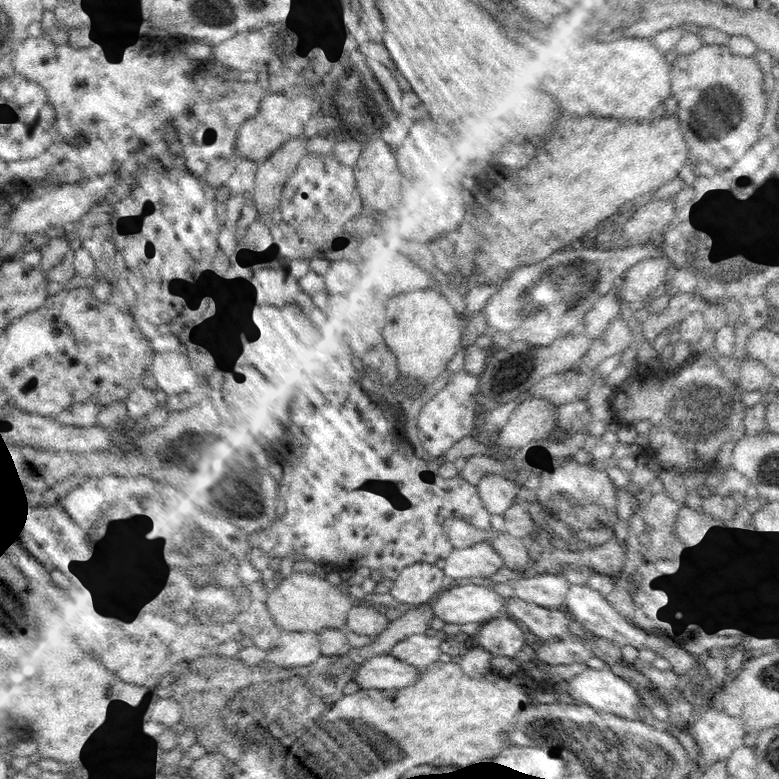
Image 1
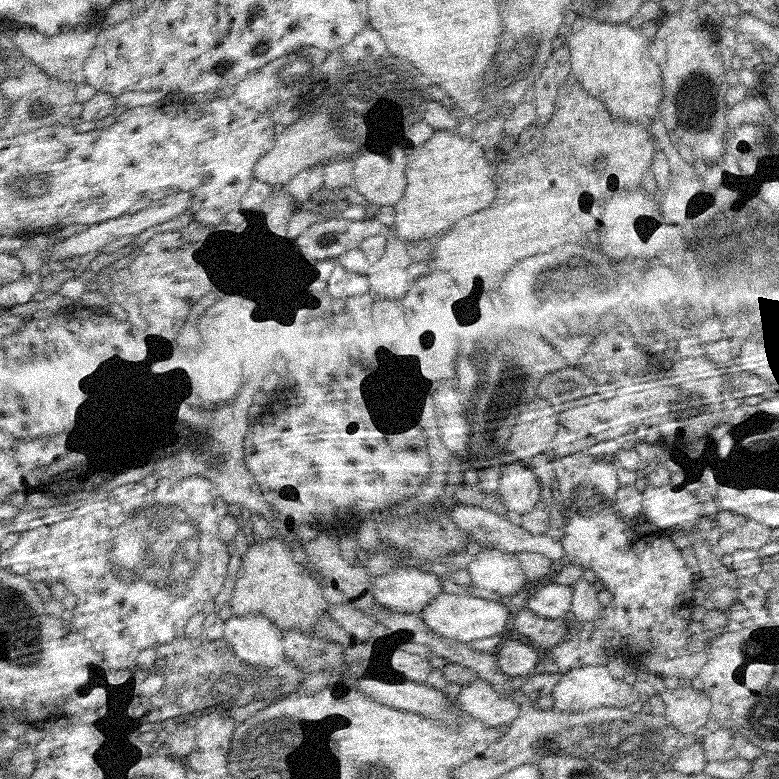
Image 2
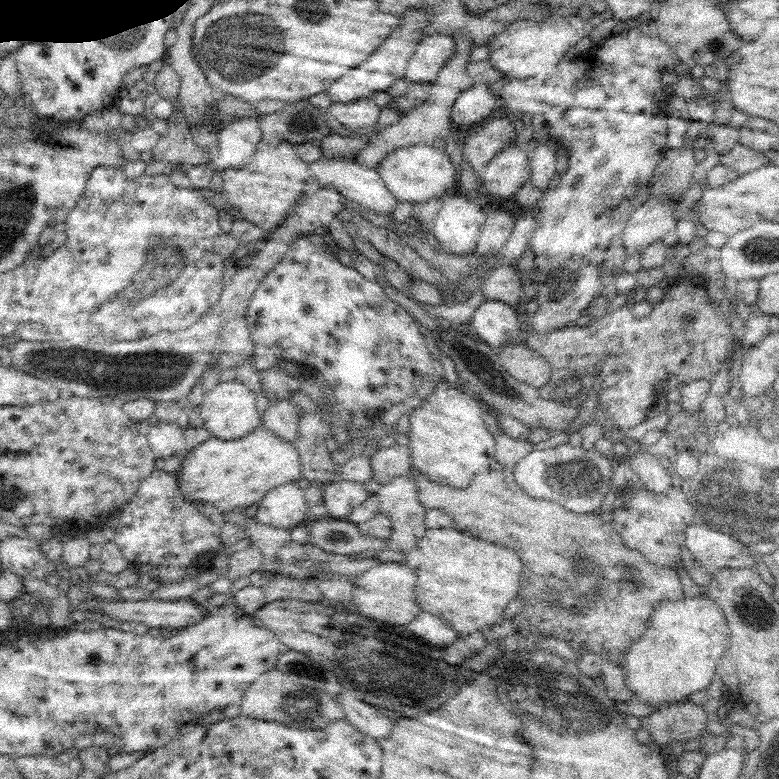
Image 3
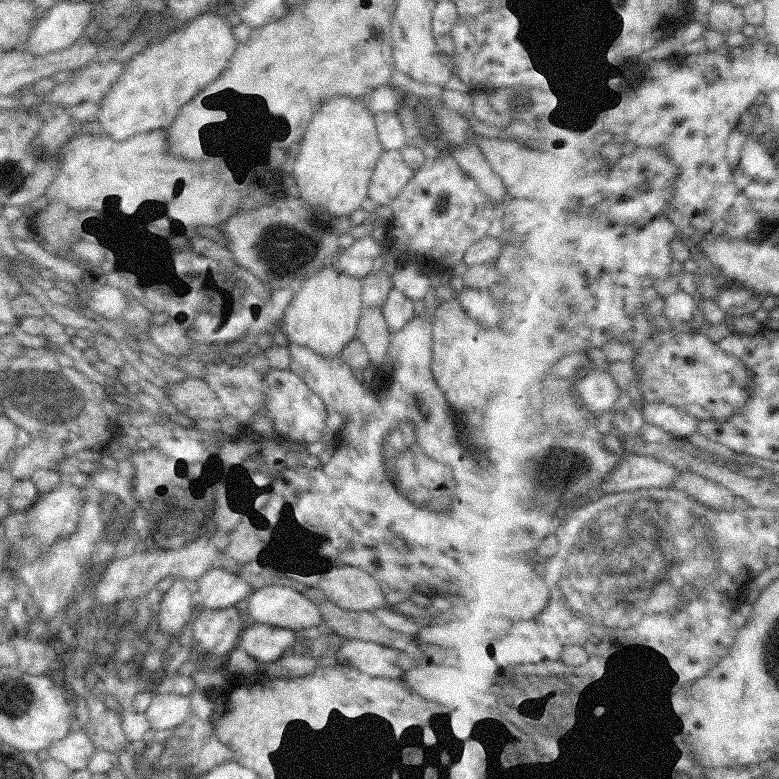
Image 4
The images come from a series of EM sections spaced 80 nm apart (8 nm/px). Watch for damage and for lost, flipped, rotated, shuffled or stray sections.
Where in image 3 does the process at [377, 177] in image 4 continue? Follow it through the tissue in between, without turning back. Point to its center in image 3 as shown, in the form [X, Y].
[385, 596]

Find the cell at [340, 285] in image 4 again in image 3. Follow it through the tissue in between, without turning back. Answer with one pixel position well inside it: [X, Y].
[450, 441]

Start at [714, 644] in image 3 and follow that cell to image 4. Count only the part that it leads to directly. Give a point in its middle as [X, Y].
[170, 73]

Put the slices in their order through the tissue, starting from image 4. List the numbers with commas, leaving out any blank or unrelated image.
4, 1, 2, 3

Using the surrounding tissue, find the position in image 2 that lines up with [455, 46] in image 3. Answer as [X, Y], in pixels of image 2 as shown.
[513, 716]

